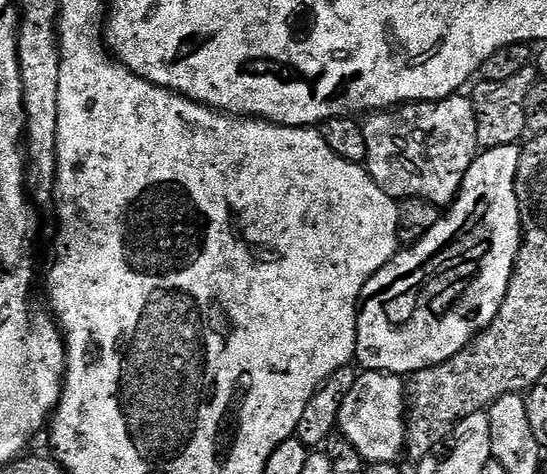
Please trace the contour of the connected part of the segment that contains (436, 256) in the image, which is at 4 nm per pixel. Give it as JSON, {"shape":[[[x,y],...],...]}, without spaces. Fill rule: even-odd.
{"shape":[[[499,146],[489,150],[481,149],[476,158],[470,164],[466,176],[462,180],[460,190],[456,194],[456,201],[447,207],[446,212],[441,213],[438,224],[426,232],[426,236],[411,243],[407,248],[401,249],[388,263],[371,278],[362,288],[360,304],[356,316],[356,357],[357,363],[361,362],[364,370],[380,370],[384,374],[398,374],[401,376],[415,376],[419,370],[429,370],[431,366],[442,364],[458,352],[462,352],[474,341],[482,331],[490,325],[498,316],[502,308],[502,300],[510,288],[512,273],[516,267],[516,258],[520,255],[522,235],[520,233],[520,213],[518,212],[518,196],[516,195],[516,177],[518,176],[518,160],[521,147]]]}

